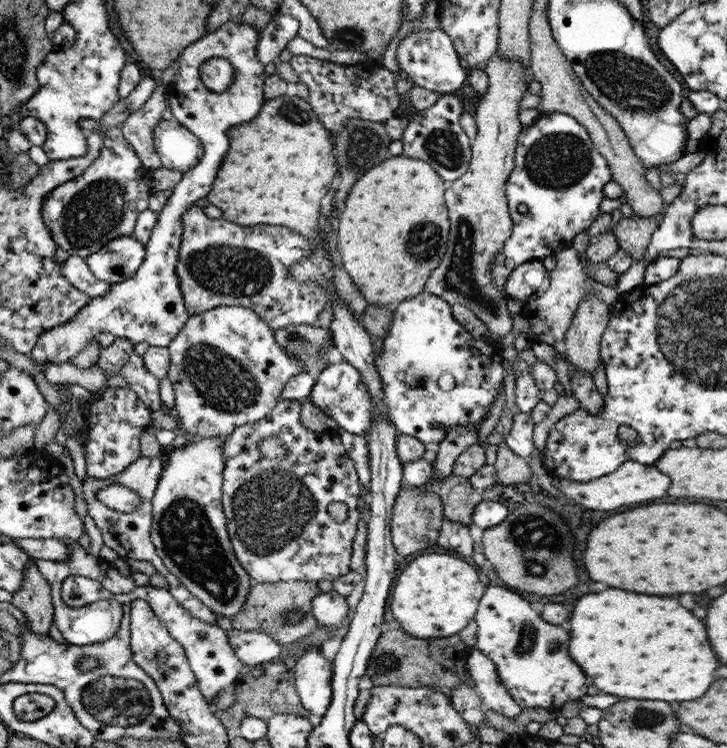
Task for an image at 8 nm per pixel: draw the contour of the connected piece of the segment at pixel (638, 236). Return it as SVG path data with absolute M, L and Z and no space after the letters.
M636 214L623 216L613 228L612 234L620 248L628 251L634 264L644 257L651 235L656 231L658 222L653 218L642 218Z

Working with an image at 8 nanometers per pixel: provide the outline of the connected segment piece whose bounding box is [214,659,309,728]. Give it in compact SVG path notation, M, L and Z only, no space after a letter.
M282 659L244 670L232 685L233 704L227 710L215 711L214 714L226 728L240 727L242 720L248 716L260 718L266 722L276 714L292 714L308 718L309 713L299 702L299 694L295 688L295 678L295 672Z

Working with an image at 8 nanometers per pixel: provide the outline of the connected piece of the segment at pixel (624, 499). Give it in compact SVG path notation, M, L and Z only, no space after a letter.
M630 459L623 462L612 474L606 474L592 482L572 482L566 478L554 478L552 485L559 492L563 492L568 498L576 500L578 504L582 504L586 508L618 510L622 506L632 506L632 504L642 504L642 502L664 498L670 488L670 478L654 468L654 465L644 465Z

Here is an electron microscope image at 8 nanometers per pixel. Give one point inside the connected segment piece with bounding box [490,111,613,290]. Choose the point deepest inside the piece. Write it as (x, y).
(554, 193)

